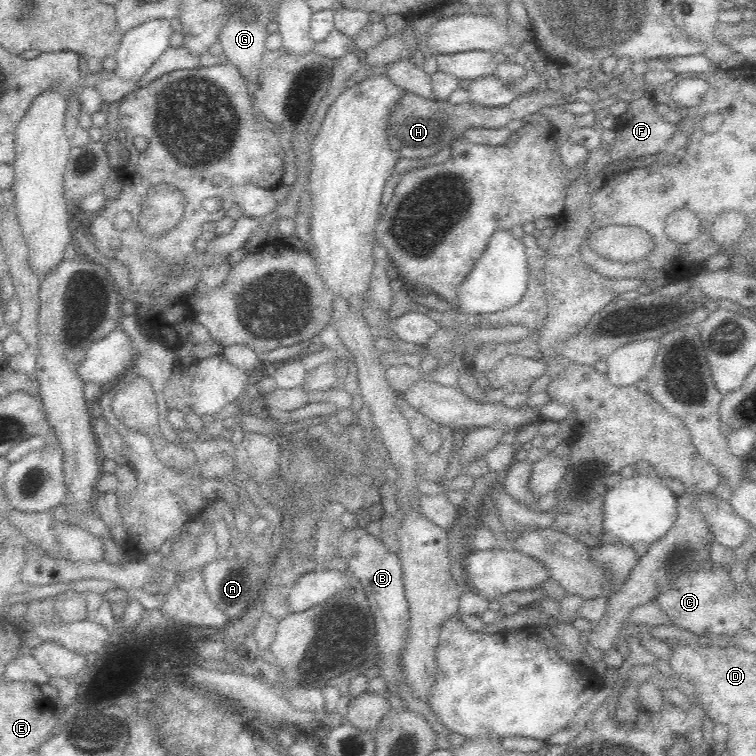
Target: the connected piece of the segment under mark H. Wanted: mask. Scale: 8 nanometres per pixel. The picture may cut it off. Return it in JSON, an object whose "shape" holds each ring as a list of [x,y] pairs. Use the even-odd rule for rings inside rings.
{"shape":[[[561,90],[519,93],[516,100],[504,107],[484,107],[470,100],[464,104],[452,105],[447,101],[428,100],[416,94],[406,93],[392,112],[387,129],[391,148],[399,154],[398,158],[416,158],[426,162],[438,150],[450,147],[457,139],[463,137],[468,129],[490,129],[508,127],[510,122],[522,120],[527,114],[539,113],[546,106],[563,108],[568,102],[575,100],[567,97]]]}

